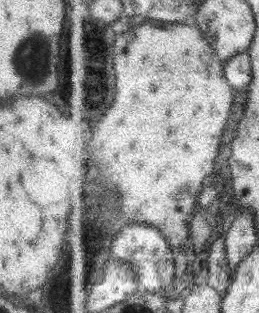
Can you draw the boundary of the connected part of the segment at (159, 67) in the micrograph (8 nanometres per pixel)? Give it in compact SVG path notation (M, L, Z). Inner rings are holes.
M148 19L117 35L117 100L97 124L91 140L93 158L97 160L103 178L107 178L107 184L113 182L113 186L121 192L123 212L129 222L149 223L153 228L167 232L171 246L180 249L190 238L188 221L195 211L201 209L199 196L215 170L221 136L235 100L235 89L227 80L223 62L201 31L194 23Z

